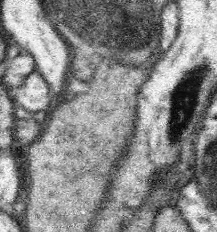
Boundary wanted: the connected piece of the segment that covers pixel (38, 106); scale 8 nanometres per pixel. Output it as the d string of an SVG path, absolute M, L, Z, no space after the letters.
M37 70L31 72L18 88L16 104L21 105L30 116L49 108L51 102L49 84Z

